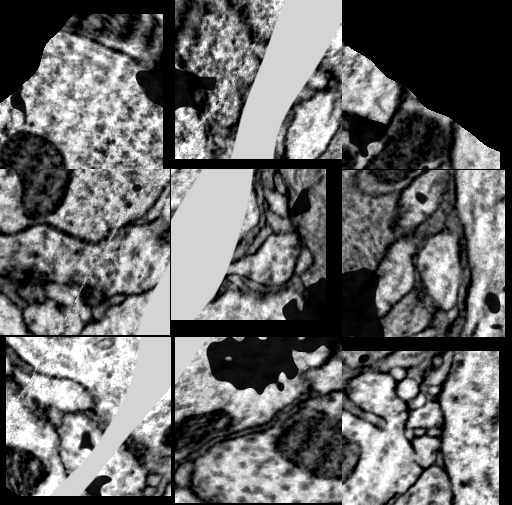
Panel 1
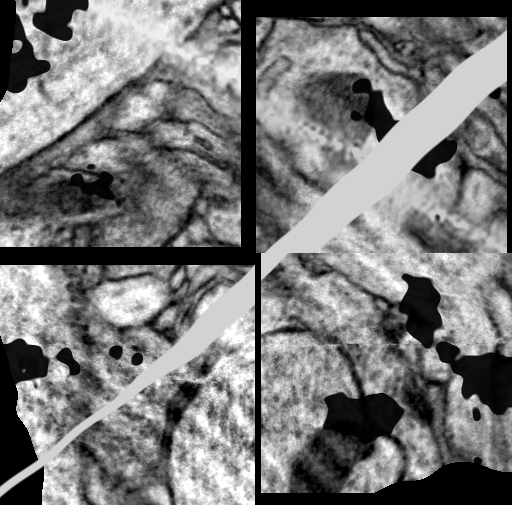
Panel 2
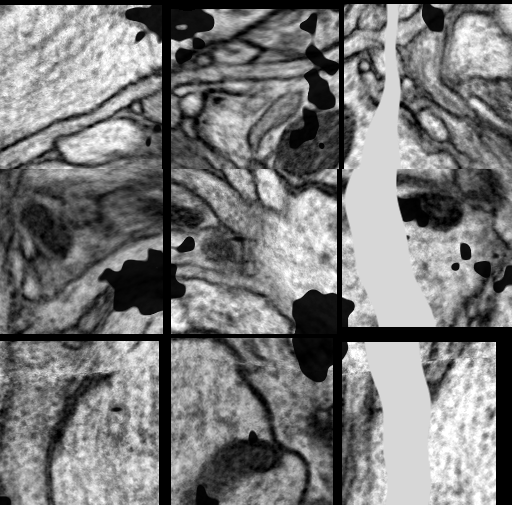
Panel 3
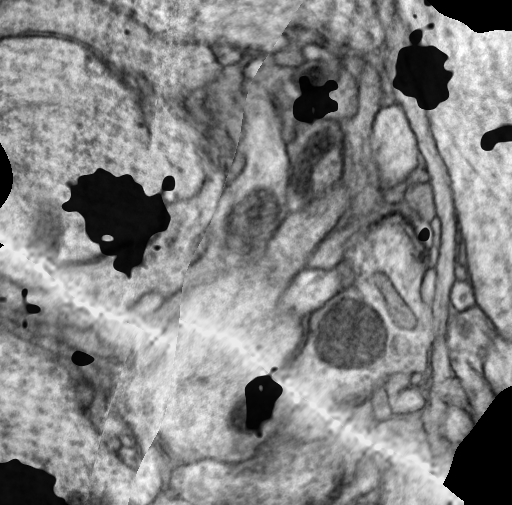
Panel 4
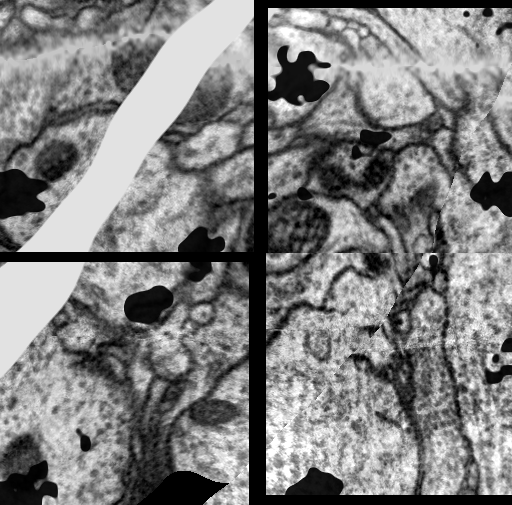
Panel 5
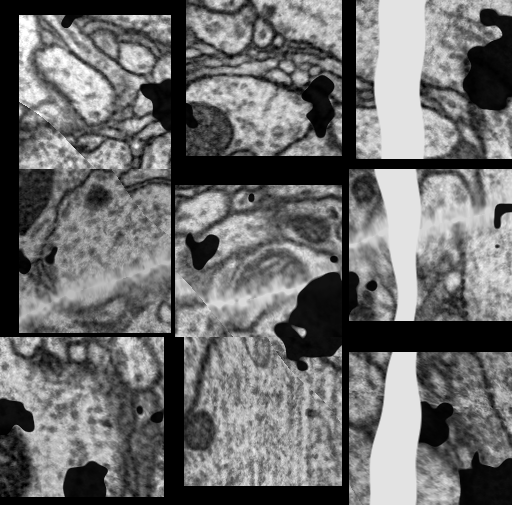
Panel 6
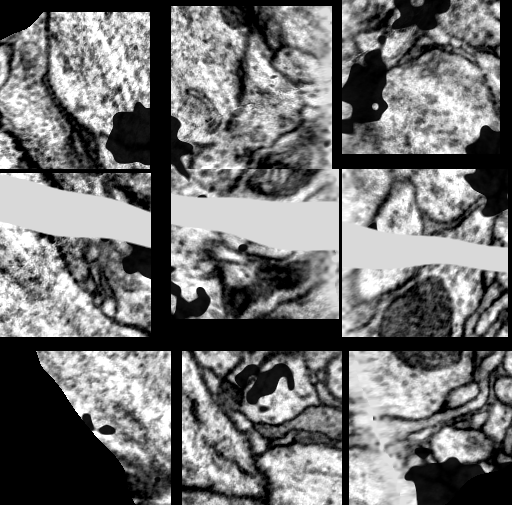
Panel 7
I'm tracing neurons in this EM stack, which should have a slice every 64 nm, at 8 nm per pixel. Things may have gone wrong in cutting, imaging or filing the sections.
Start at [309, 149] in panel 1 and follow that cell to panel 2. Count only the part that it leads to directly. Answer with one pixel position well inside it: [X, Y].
[117, 302]

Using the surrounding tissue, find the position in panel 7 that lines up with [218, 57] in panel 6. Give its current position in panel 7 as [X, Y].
[458, 421]

